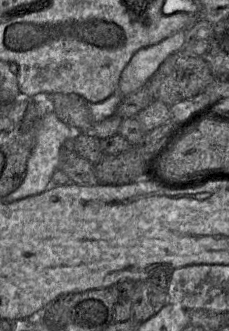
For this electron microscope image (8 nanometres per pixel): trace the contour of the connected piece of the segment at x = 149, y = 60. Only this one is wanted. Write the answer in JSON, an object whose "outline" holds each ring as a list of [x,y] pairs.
{"outline":[[[179,30],[159,43],[141,48],[135,52],[121,73],[117,91],[124,97],[145,86],[148,79],[158,69],[166,57],[183,49],[184,39],[185,30]]]}

